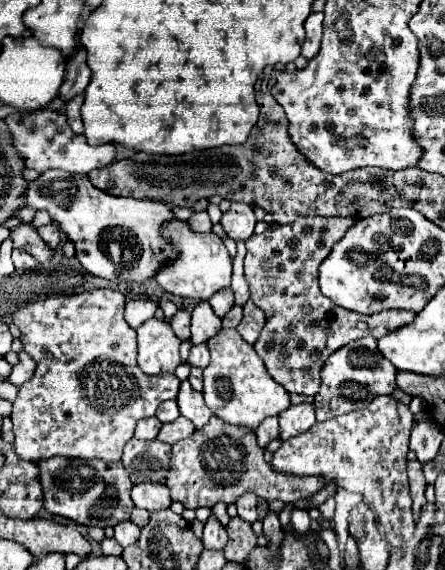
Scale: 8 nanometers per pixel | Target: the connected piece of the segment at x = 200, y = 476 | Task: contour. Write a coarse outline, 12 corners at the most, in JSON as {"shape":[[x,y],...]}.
{"shape":[[217,416],[173,444],[165,484],[189,510],[245,492],[297,502],[323,480],[279,476],[255,432]]}

